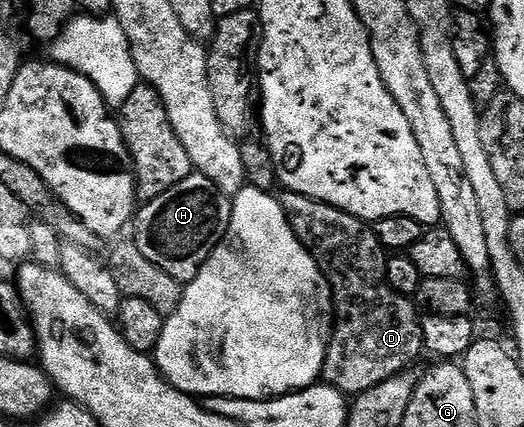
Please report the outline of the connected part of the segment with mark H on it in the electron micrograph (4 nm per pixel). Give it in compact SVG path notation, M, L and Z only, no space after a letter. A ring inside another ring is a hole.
M194 173L136 212L132 238L147 261L159 265L163 273L171 273L175 281L184 285L201 272L211 253L229 234L232 212L232 198L223 194L206 175Z

